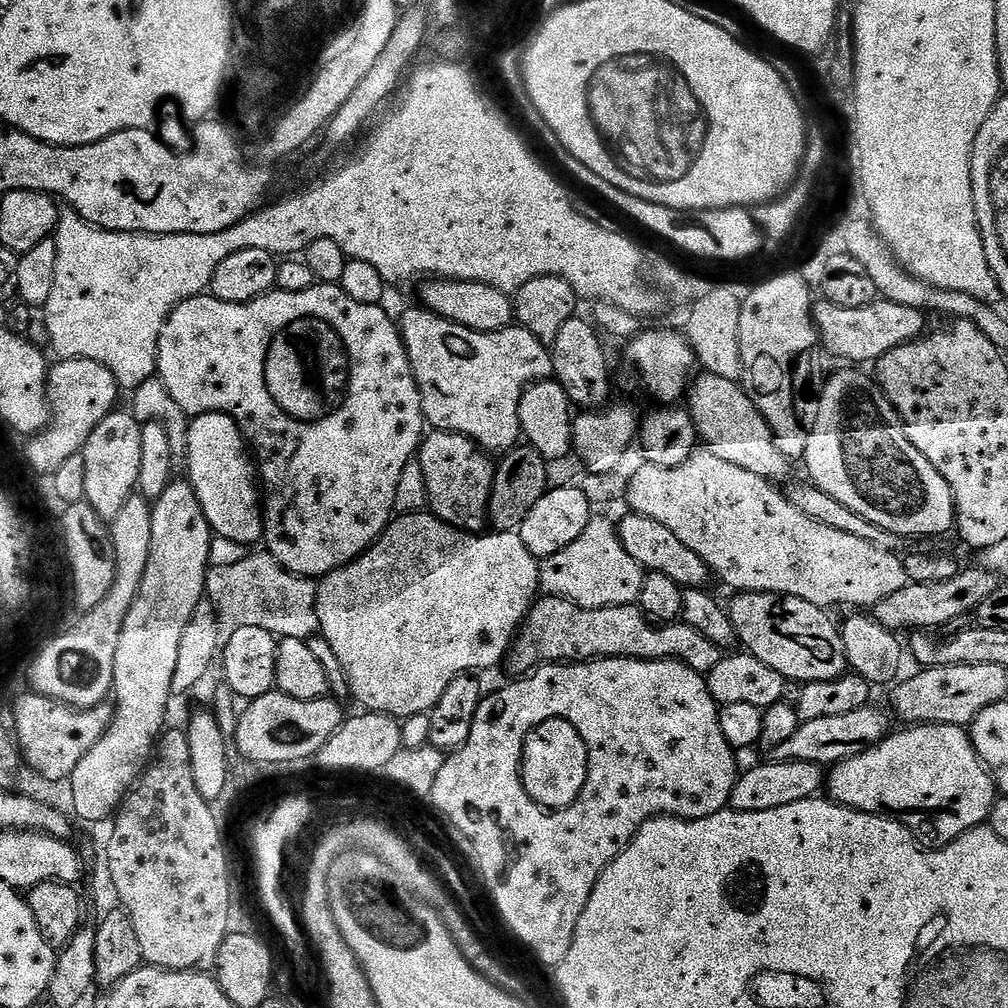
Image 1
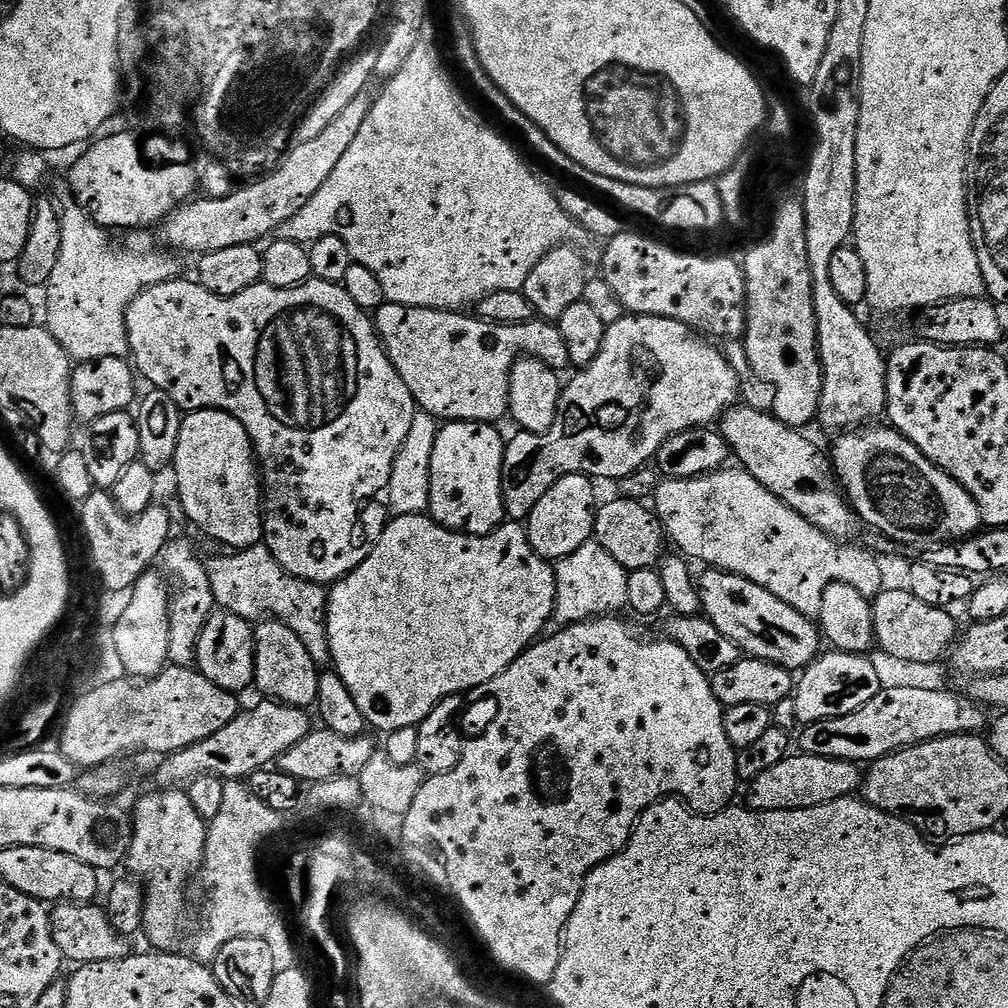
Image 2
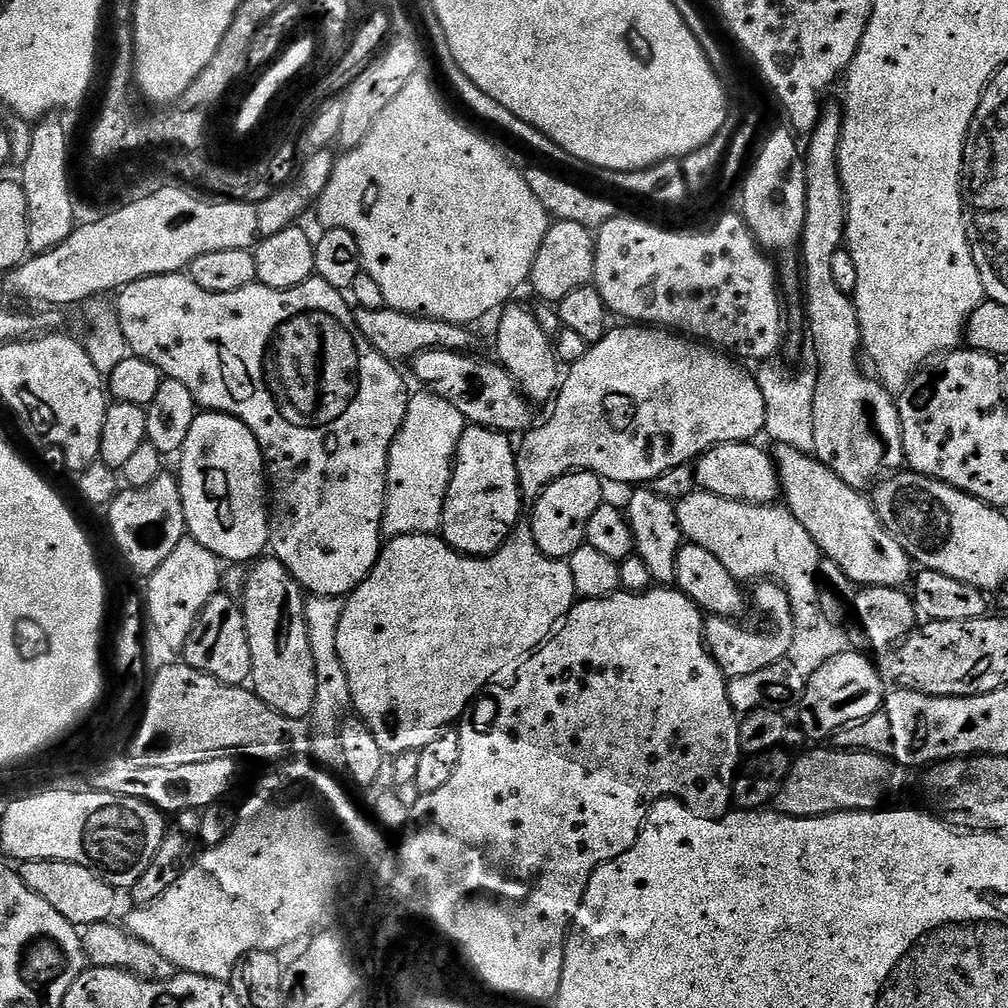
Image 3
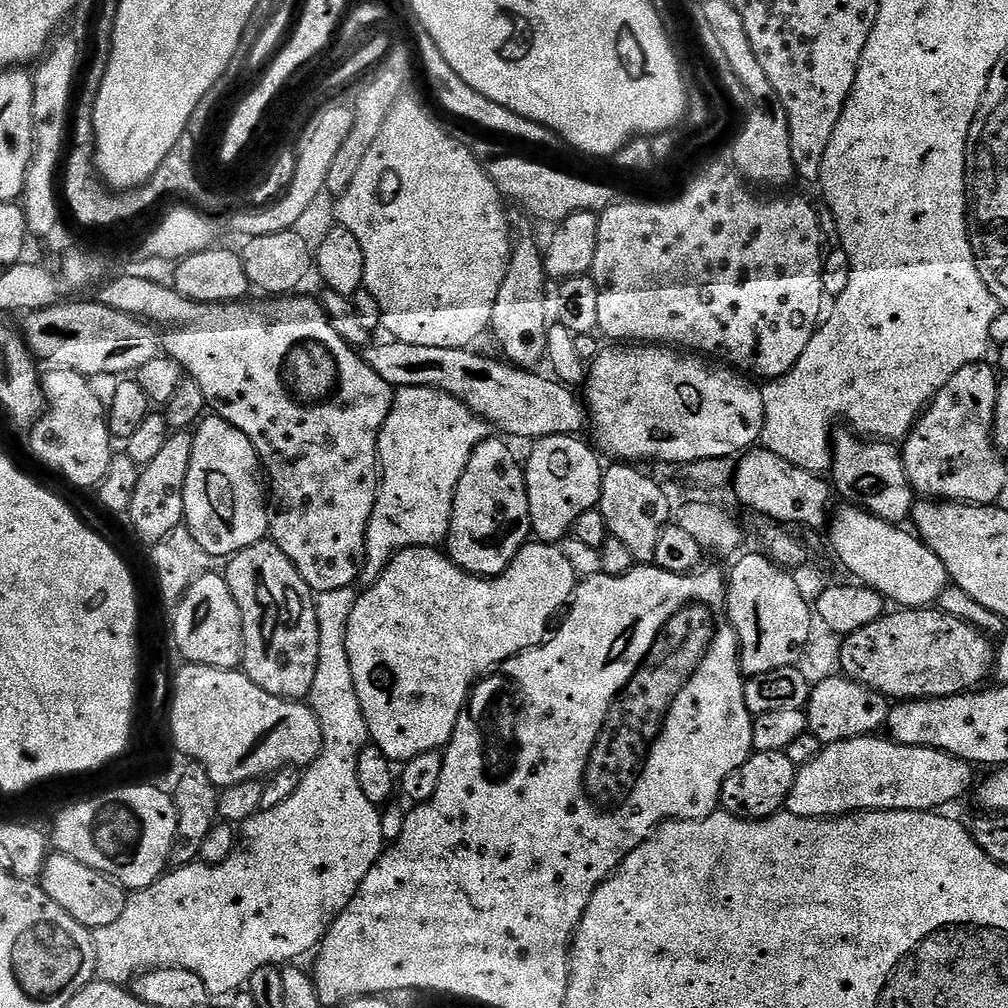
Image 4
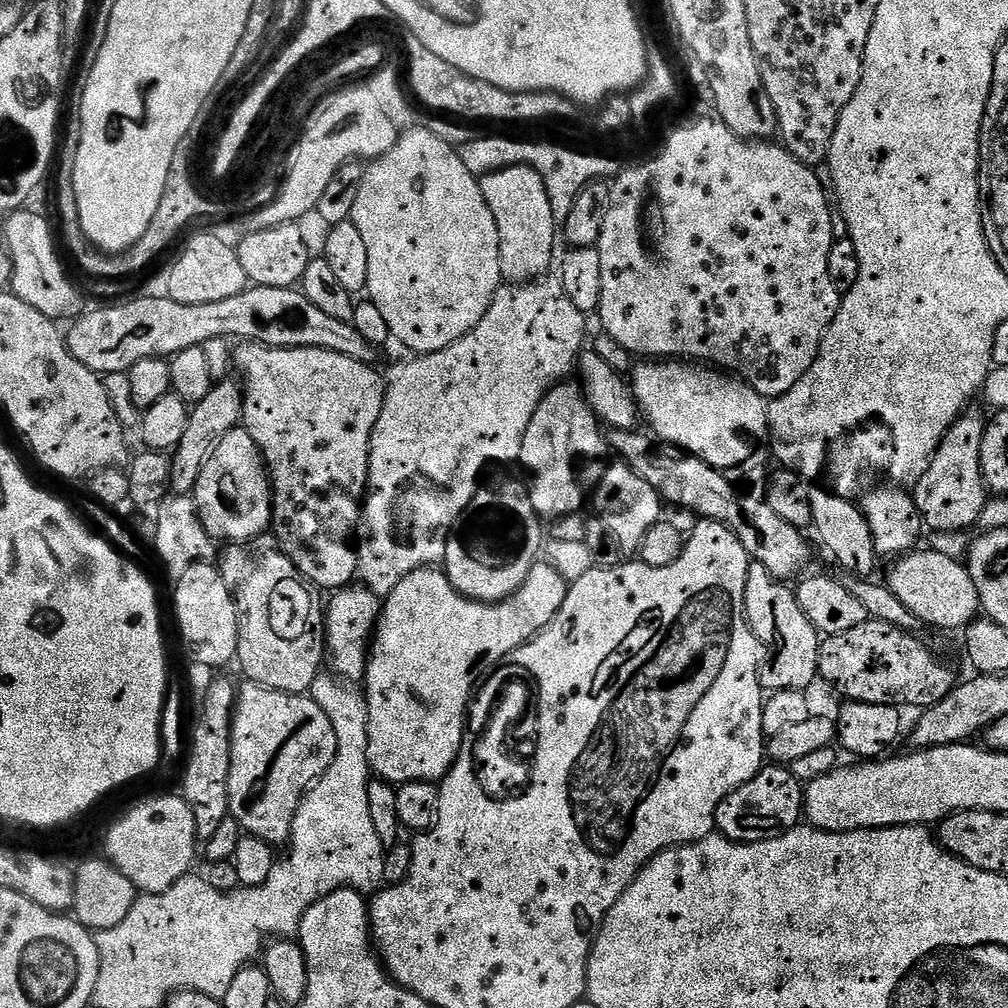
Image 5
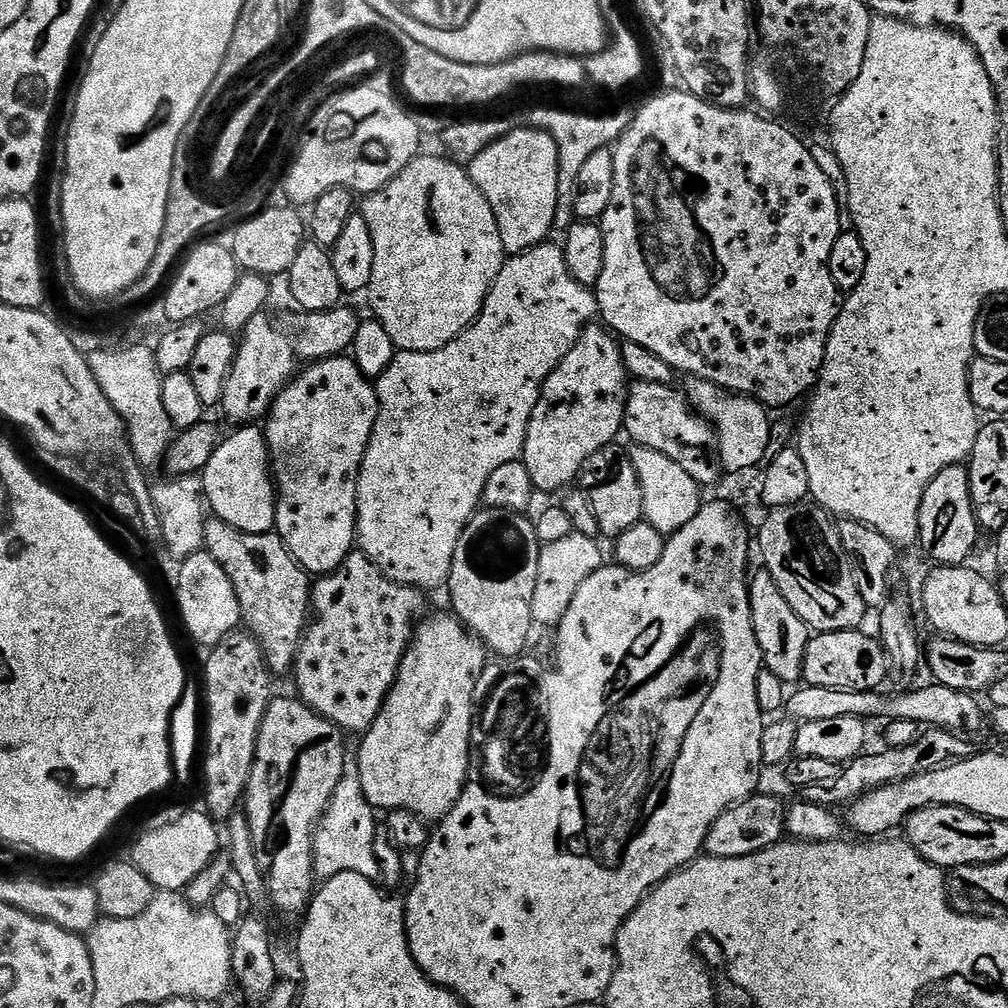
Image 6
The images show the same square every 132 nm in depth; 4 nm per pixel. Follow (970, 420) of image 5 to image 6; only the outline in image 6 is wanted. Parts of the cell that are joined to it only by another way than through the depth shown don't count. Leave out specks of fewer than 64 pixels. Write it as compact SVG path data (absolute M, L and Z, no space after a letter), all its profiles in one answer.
M955 464L942 470L942 474L938 474L938 478L934 478L930 482L930 486L926 486L926 494L922 494L922 506L918 514L918 526L920 527L919 547L924 547L923 555L933 565L964 566L969 563L968 555L975 550L976 539L982 536L982 529L976 523L974 506L970 498L970 478L964 464Z

